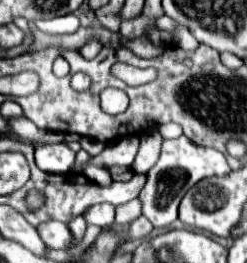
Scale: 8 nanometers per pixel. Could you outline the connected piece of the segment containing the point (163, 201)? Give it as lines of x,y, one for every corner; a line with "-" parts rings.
179,136
175,140
165,140
161,148
161,156
157,164
147,172
147,182
139,194
139,202
143,206
143,216
155,228
169,228
177,220
177,206
185,192
203,178
223,176
229,172
227,160
219,150
203,148
193,144
187,136

